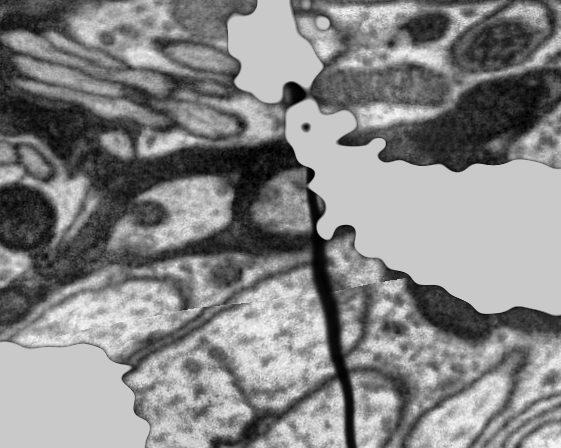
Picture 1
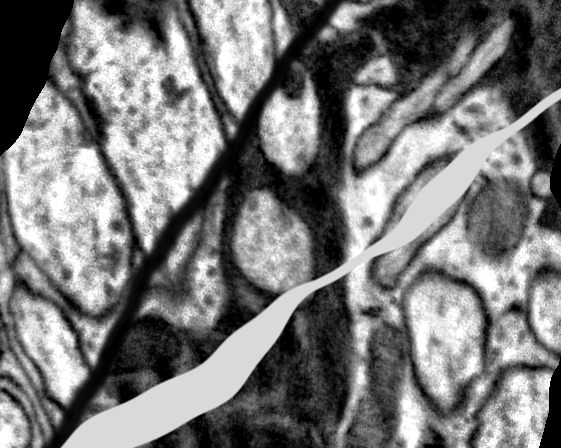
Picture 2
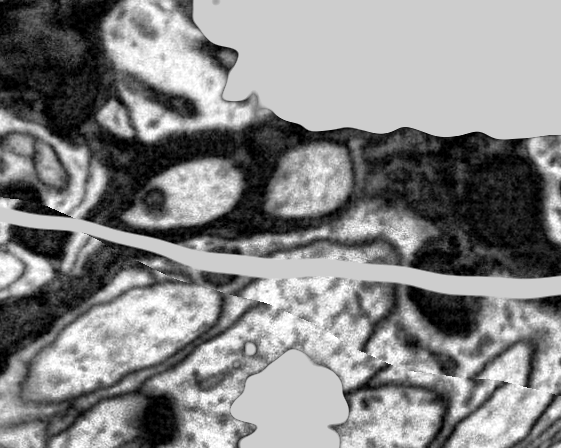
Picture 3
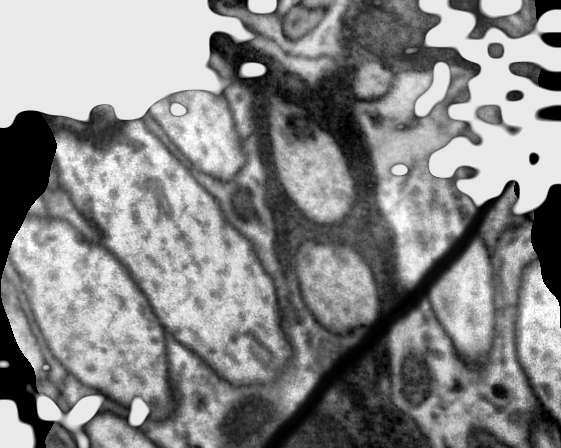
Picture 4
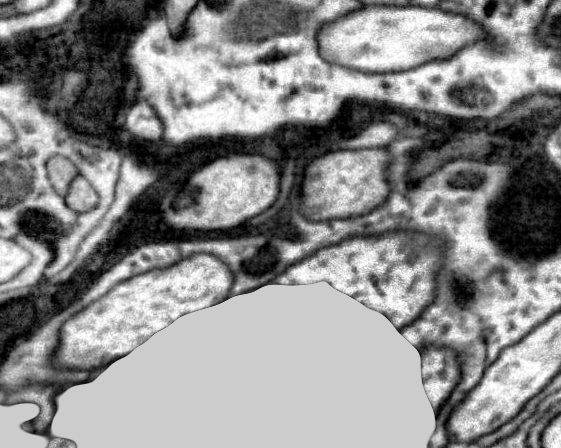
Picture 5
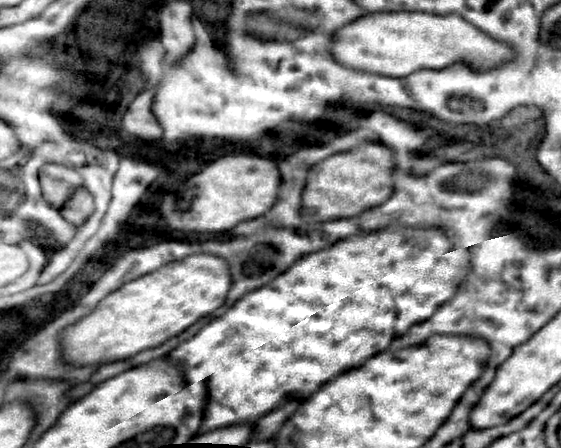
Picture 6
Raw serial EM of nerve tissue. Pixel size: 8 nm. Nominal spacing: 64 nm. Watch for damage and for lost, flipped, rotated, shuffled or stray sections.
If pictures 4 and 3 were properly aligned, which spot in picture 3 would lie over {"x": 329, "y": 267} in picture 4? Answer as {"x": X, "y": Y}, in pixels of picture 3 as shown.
{"x": 301, "y": 182}

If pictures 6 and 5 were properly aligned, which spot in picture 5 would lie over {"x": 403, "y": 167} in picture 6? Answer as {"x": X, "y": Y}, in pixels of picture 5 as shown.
{"x": 413, "y": 162}

